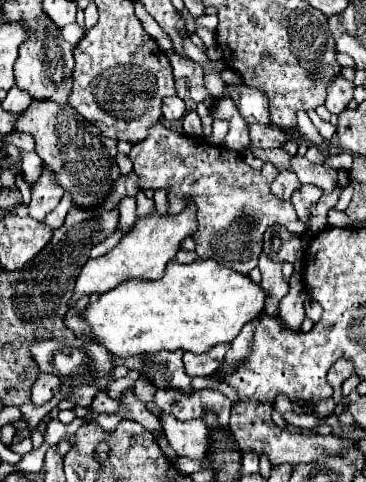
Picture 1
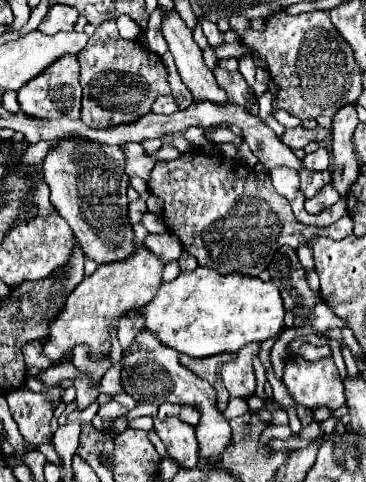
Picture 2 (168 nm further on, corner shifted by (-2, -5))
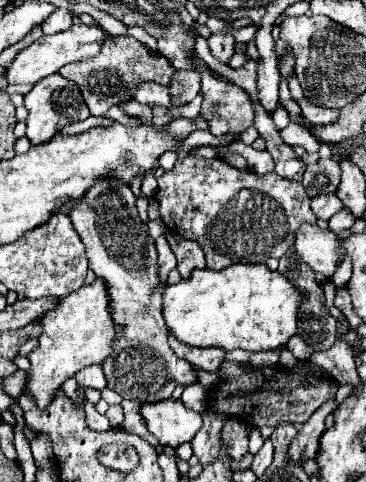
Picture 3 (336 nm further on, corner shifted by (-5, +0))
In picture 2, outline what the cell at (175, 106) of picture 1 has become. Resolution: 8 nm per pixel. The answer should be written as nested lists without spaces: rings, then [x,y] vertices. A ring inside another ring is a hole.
[[[159,95],[153,105],[151,105],[153,113],[163,113],[163,115],[171,115],[177,111],[177,105],[175,105],[175,99],[171,95]]]

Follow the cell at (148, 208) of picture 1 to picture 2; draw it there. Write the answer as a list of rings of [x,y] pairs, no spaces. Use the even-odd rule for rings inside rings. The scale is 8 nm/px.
[[[165,233],[165,235],[147,235],[147,239],[143,241],[143,247],[147,251],[151,251],[155,257],[159,257],[163,261],[163,265],[177,261],[183,247],[181,241],[173,235],[173,233]]]

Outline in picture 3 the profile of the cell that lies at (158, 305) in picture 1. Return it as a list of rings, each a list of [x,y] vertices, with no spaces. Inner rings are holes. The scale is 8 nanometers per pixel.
[[[232,264],[220,272],[208,268],[196,268],[190,274],[190,278],[180,280],[178,284],[172,286],[168,284],[162,294],[166,326],[178,342],[196,348],[218,346],[224,350],[242,348],[250,352],[274,350],[278,346],[284,346],[296,334],[300,300],[302,300],[300,292],[286,278],[282,278],[278,272],[272,272],[264,264]]]

